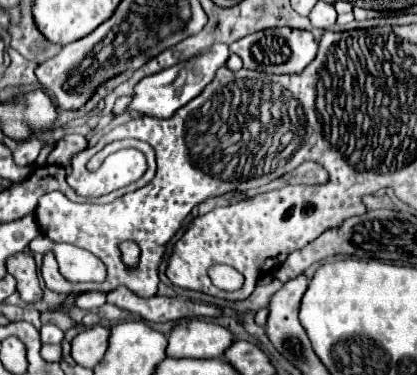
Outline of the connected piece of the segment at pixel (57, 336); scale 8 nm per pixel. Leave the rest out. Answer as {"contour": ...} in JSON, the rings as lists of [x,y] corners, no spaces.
{"contour":[[[43,325],[41,327],[41,343],[61,343],[63,331],[55,325]]]}

